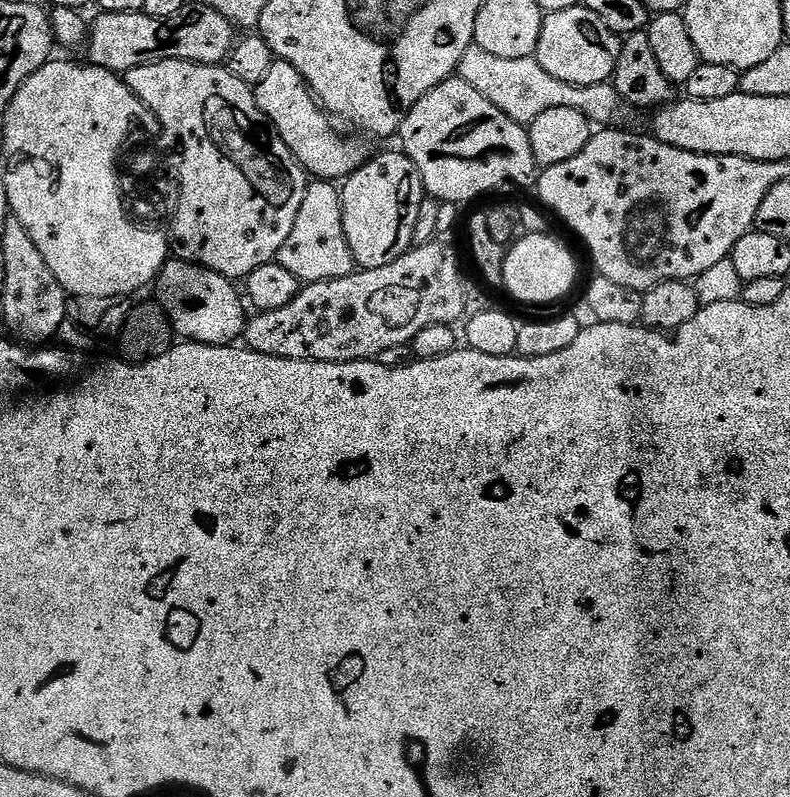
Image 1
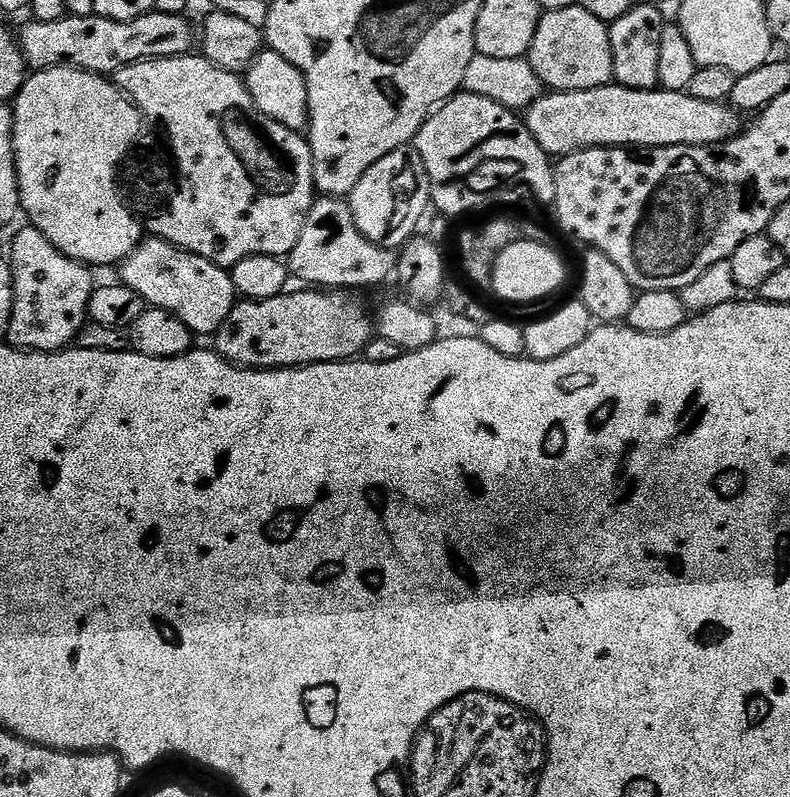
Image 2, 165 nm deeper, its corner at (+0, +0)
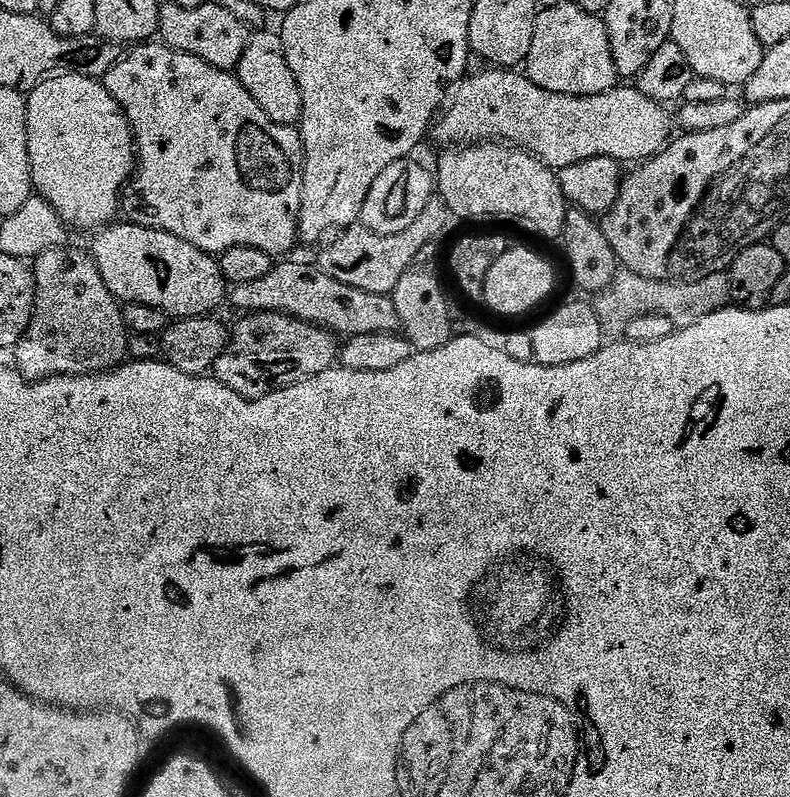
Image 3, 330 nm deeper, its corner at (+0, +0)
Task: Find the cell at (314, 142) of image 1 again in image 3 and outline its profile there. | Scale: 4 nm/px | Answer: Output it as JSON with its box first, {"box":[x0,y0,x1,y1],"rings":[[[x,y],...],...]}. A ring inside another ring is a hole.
{"box":[234,31,304,125],"rings":[[[279,31],[256,32],[248,37],[248,45],[242,54],[240,64],[234,69],[235,75],[240,77],[242,86],[262,106],[264,113],[279,124],[299,125],[304,113],[304,99],[302,90],[298,86],[296,76],[290,70],[290,62],[286,62],[284,43]]]}

